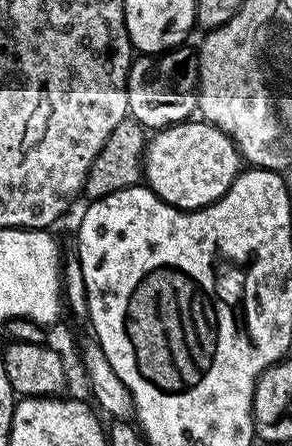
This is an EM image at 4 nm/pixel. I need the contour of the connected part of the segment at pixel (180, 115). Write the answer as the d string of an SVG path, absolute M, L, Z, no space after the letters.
M176 47L162 55L139 55L127 76L127 111L148 131L166 129L196 112L199 58L194 48Z

